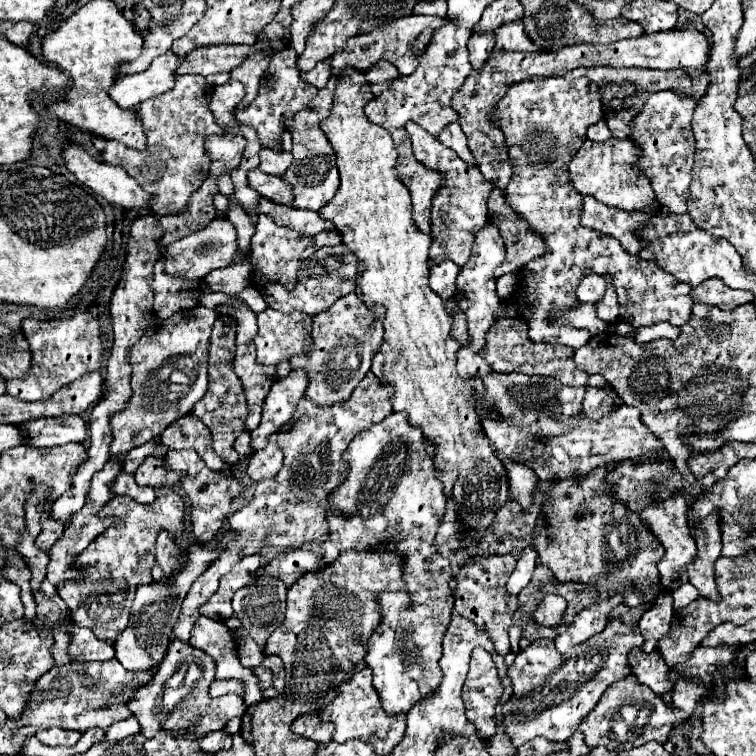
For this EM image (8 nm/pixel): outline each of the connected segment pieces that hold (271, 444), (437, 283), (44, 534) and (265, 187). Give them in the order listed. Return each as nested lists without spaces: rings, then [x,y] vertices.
[[[276,434],[268,438],[266,448],[252,452],[248,458],[248,476],[258,482],[262,478],[272,478],[282,468],[282,452],[276,444]]]
[[[444,260],[444,262],[434,262],[430,266],[430,288],[440,296],[440,298],[450,298],[454,296],[456,290],[456,276],[460,274],[460,266]]]
[[[48,510],[42,512],[40,524],[42,524],[42,532],[36,538],[36,546],[42,548],[44,552],[50,552],[52,544],[62,536],[64,524],[60,524],[60,520],[52,520],[52,514]]]
[[[252,170],[248,174],[248,184],[256,192],[260,192],[260,196],[264,196],[272,202],[292,206],[292,186],[282,176],[268,176],[260,170]]]

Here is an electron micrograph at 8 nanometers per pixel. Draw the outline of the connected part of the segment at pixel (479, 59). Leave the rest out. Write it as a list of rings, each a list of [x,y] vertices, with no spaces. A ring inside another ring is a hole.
[[[472,34],[468,40],[470,50],[470,64],[474,70],[484,66],[484,60],[488,60],[492,48],[494,48],[494,36],[492,34]]]

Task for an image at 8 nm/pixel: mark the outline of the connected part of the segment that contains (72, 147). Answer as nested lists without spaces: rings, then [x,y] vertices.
[[[66,144],[66,146],[64,146],[64,160],[66,160],[66,168],[68,168],[84,186],[88,186],[90,190],[94,190],[96,194],[104,196],[108,202],[112,202],[112,204],[116,204],[116,206],[122,206],[122,208],[126,208],[126,210],[132,210],[132,208],[148,208],[148,206],[152,204],[152,200],[154,200],[154,196],[148,194],[148,192],[144,192],[144,190],[138,186],[138,182],[136,182],[132,176],[128,176],[128,172],[126,172],[124,168],[120,168],[120,166],[108,166],[108,164],[104,164],[104,162],[96,162],[96,160],[94,160],[92,156],[88,156],[88,154],[84,152],[84,148],[80,148],[78,144]]]

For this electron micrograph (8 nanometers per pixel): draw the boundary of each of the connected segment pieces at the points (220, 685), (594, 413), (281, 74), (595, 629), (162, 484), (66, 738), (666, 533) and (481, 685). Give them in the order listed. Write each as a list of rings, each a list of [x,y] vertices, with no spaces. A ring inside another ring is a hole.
[[[214,680],[210,684],[208,692],[210,692],[212,698],[224,696],[224,694],[230,694],[230,692],[234,692],[234,694],[238,694],[238,696],[244,698],[244,686],[240,682],[234,682],[234,680]]]
[[[612,386],[604,388],[586,388],[586,400],[582,402],[582,412],[592,420],[602,418],[604,414],[612,412],[616,406],[620,406],[620,398],[616,396]]]
[[[286,48],[282,52],[278,52],[276,56],[272,56],[268,70],[264,72],[266,76],[260,78],[260,88],[258,88],[258,96],[254,98],[254,102],[246,108],[238,108],[236,110],[236,120],[240,124],[252,126],[260,138],[260,144],[264,148],[272,148],[272,150],[282,150],[280,144],[280,136],[284,132],[284,122],[294,118],[296,112],[304,110],[314,96],[318,94],[318,88],[310,86],[308,82],[300,80],[298,68],[296,68],[296,52],[292,48]]]
[[[614,596],[608,602],[600,602],[600,604],[592,604],[590,608],[582,610],[574,622],[568,626],[566,632],[556,636],[556,648],[558,652],[568,652],[572,646],[586,642],[588,638],[592,638],[594,634],[602,632],[608,624],[608,614],[622,602],[622,596]]]
[[[148,456],[140,468],[134,472],[136,482],[140,486],[152,486],[152,488],[176,488],[178,482],[184,478],[184,472],[170,470],[162,458]]]
[[[52,728],[52,730],[40,730],[38,740],[48,744],[48,746],[74,746],[80,740],[80,732],[70,732],[62,728]]]
[[[674,492],[668,500],[662,502],[654,502],[650,506],[644,506],[638,514],[638,518],[650,528],[650,532],[662,542],[662,546],[666,548],[664,558],[658,562],[658,570],[660,570],[660,582],[664,586],[664,590],[672,592],[676,590],[680,584],[688,582],[686,576],[686,564],[696,556],[696,544],[694,538],[690,536],[688,530],[688,520],[686,520],[686,512],[688,512],[688,502],[680,492]]]
[[[474,648],[470,672],[462,688],[466,718],[478,728],[478,734],[488,738],[496,734],[494,706],[502,696],[502,684],[496,674],[492,656],[484,648]]]

